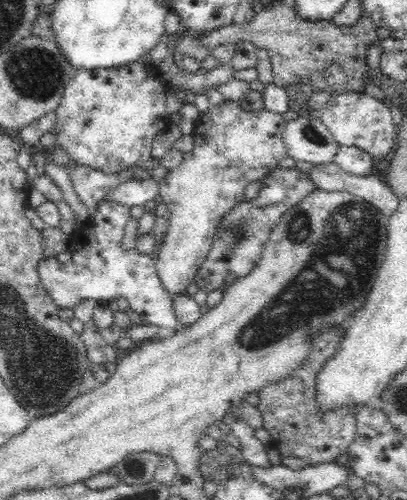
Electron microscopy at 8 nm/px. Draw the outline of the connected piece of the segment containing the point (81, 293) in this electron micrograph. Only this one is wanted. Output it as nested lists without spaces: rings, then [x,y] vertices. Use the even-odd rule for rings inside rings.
[[[99,201],[96,212],[73,231],[69,249],[71,258],[67,262],[58,262],[56,256],[38,261],[36,268],[40,281],[59,309],[73,310],[82,299],[108,304],[124,297],[144,322],[161,327],[165,333],[182,331],[185,326],[175,316],[172,294],[166,291],[156,274],[157,258],[142,254],[136,248],[124,250],[120,246],[126,223],[131,218],[130,208],[116,202]]]

